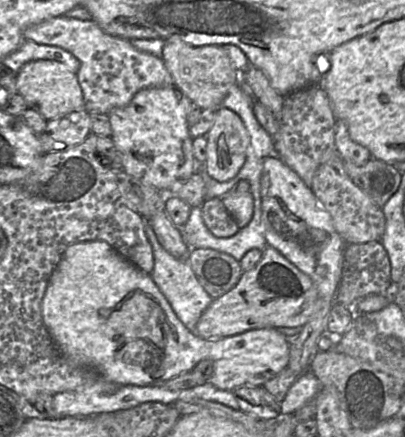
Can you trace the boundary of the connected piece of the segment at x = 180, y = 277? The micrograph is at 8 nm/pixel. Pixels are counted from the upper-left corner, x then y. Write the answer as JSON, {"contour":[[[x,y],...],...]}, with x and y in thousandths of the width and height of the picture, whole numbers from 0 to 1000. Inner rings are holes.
{"contour":[[[358,503],[358,531],[375,565],[380,590],[380,613],[370,629],[422,698],[442,732],[459,746],[462,753],[479,760],[494,723],[519,700],[526,684],[491,648],[462,590],[435,590],[398,563],[370,503]]]}

